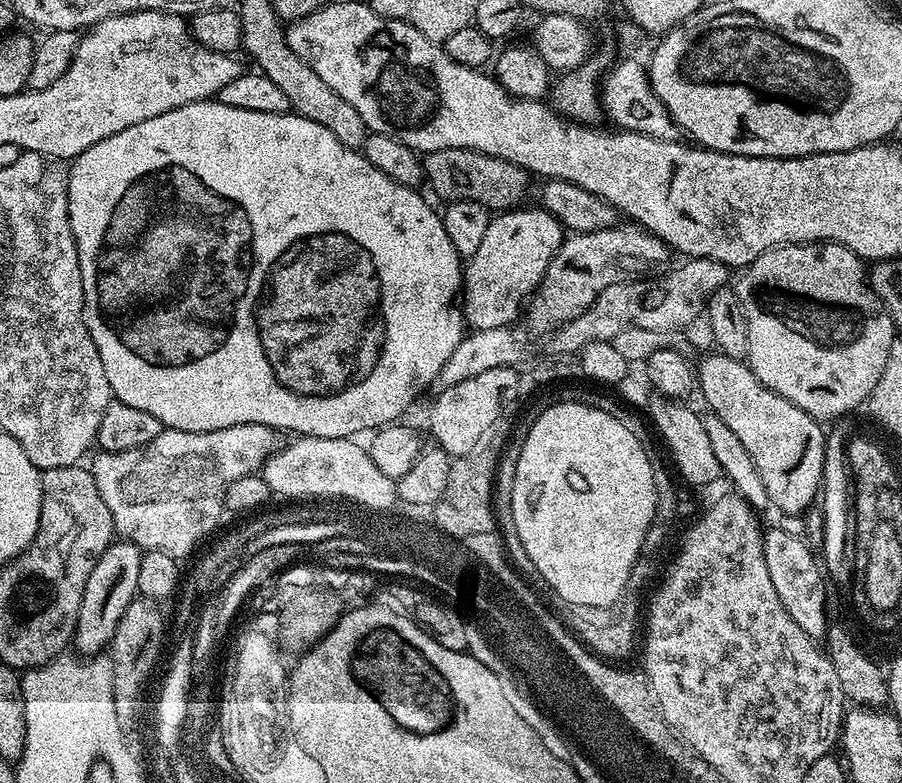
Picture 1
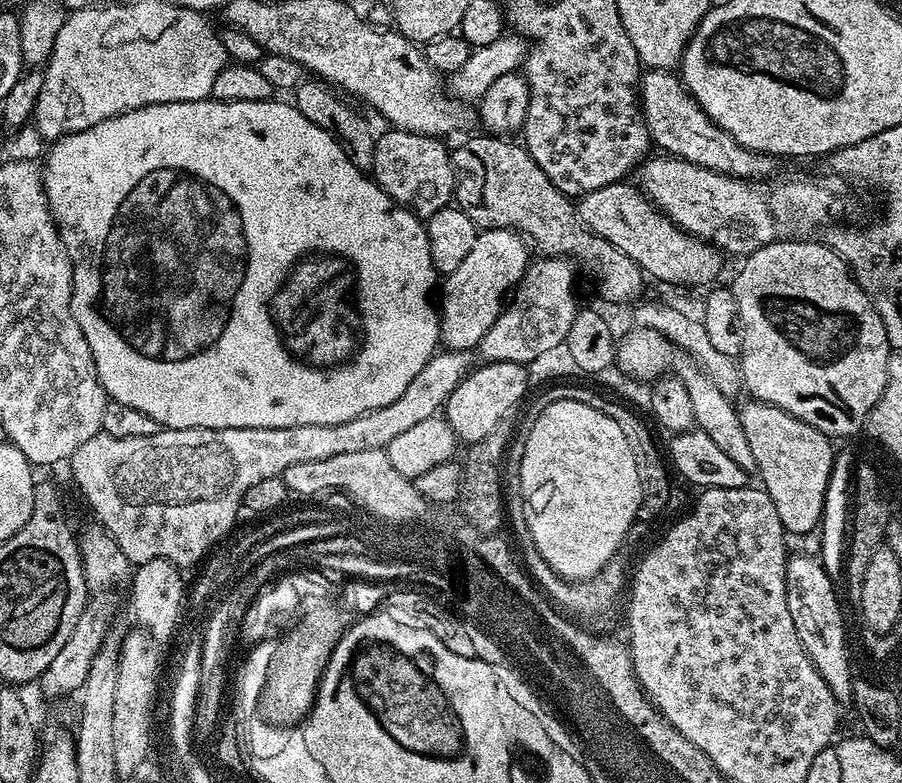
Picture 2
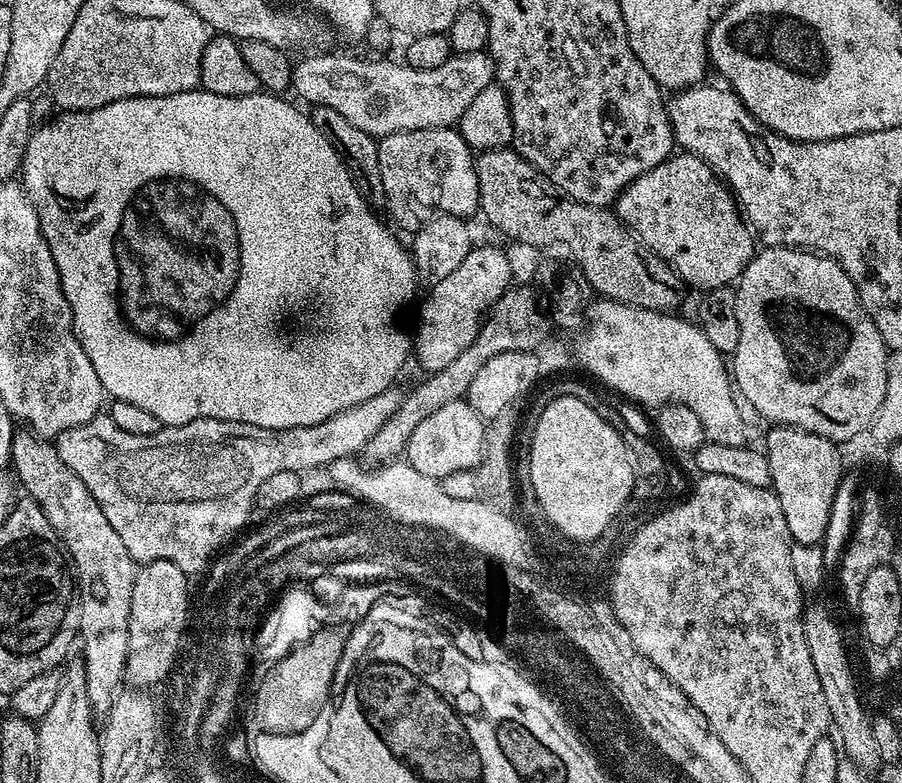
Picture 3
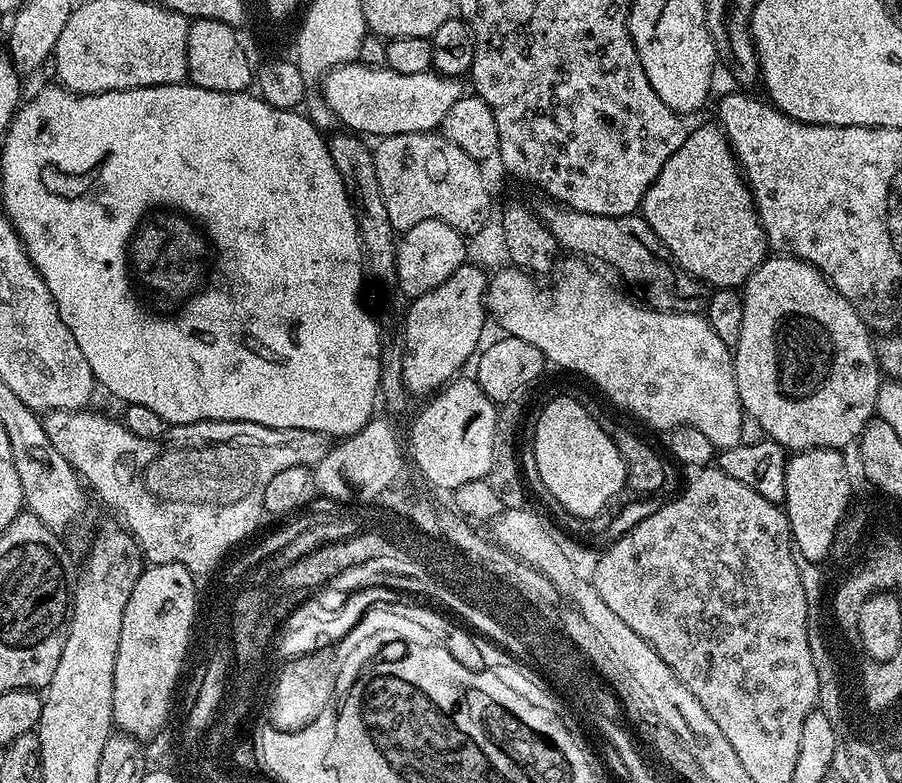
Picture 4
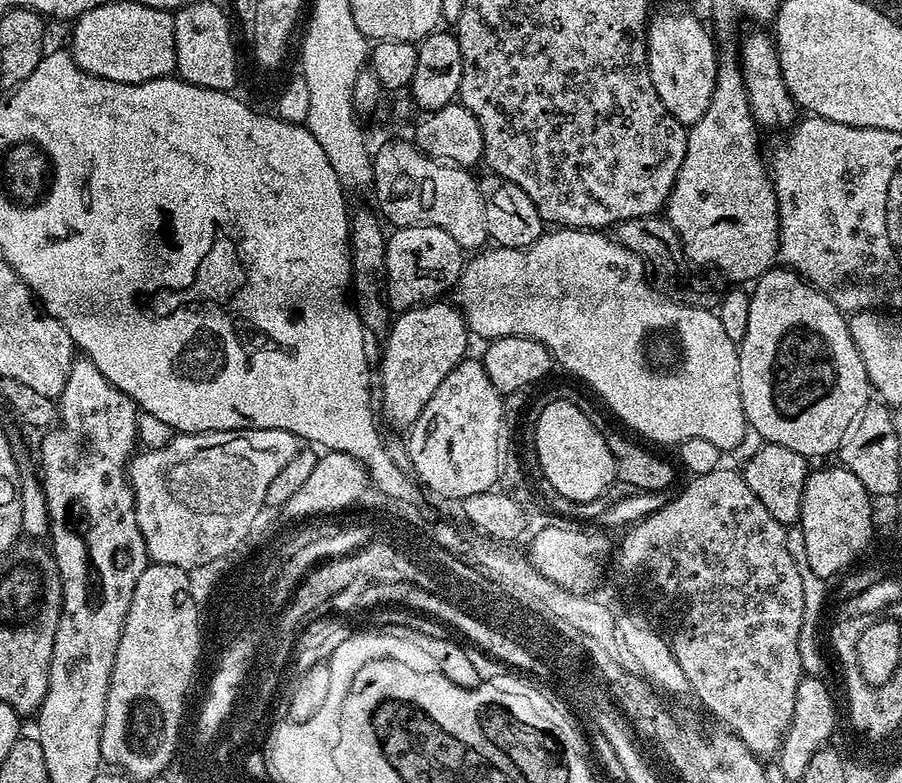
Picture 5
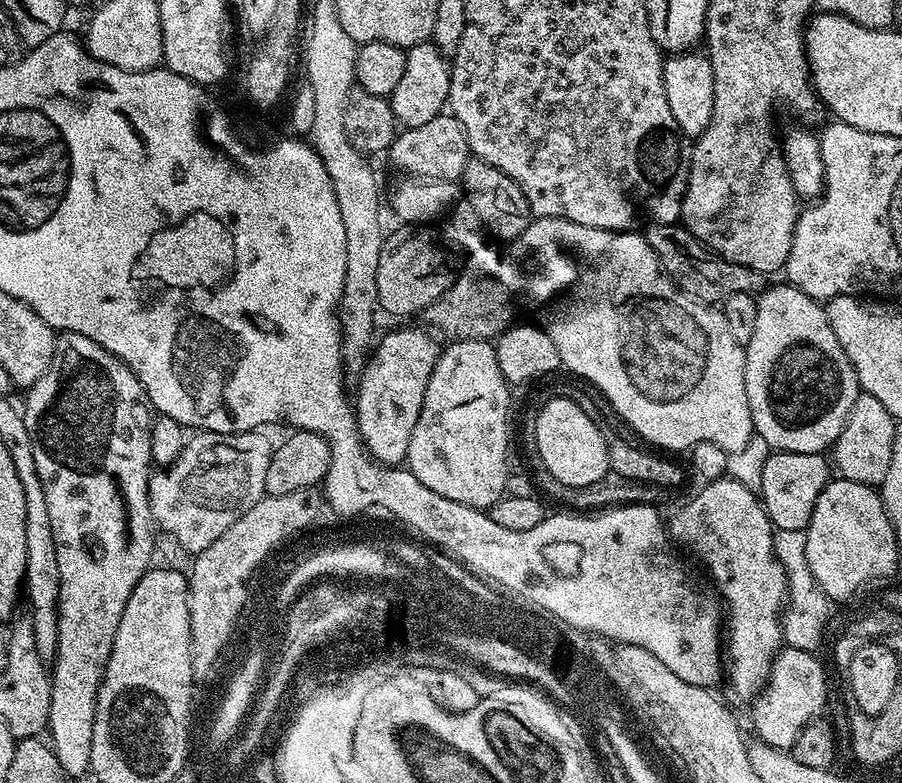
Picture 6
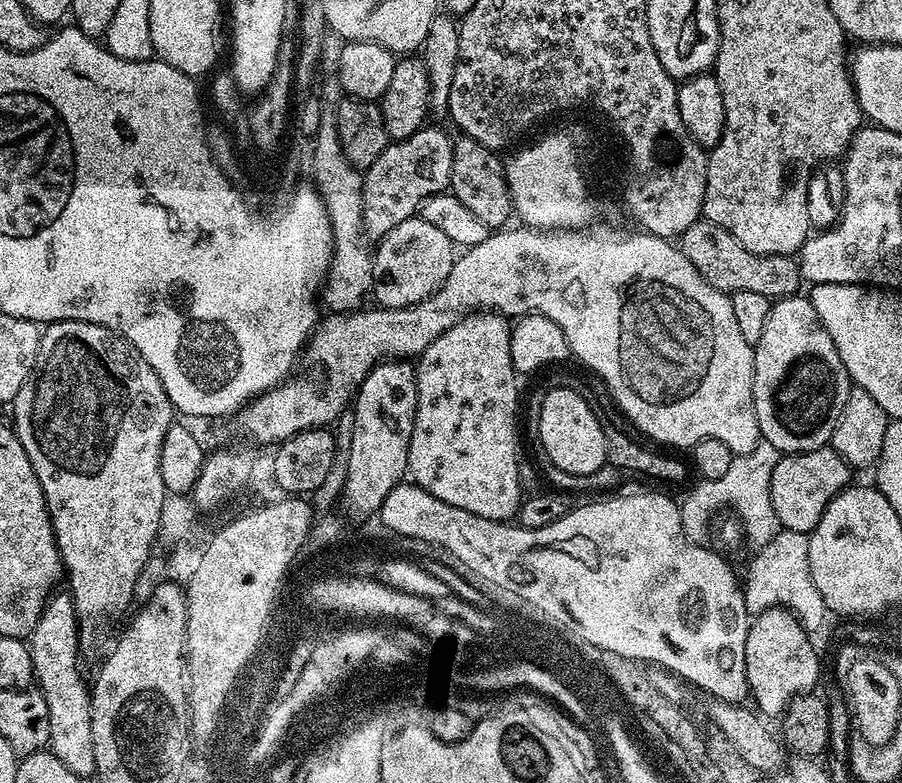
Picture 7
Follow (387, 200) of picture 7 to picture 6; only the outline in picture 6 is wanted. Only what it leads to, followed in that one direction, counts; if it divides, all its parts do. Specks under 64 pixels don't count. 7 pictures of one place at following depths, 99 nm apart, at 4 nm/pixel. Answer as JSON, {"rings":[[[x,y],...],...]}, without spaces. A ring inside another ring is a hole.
{"rings":[[[441,114],[430,118],[422,126],[404,128],[397,135],[392,147],[386,152],[400,174],[411,174],[425,181],[459,181],[464,174],[464,167],[470,158],[468,139],[462,126],[450,114]]]}

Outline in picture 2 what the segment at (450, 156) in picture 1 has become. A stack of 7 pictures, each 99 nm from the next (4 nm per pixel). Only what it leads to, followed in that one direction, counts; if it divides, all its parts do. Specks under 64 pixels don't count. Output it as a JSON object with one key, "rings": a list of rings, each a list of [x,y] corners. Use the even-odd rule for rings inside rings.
{"rings":[[[491,134],[479,135],[472,136],[465,144],[451,149],[451,162],[455,176],[455,207],[461,208],[475,222],[477,229],[510,228],[514,232],[519,232],[525,241],[530,242],[535,251],[537,248],[540,251],[537,253],[541,257],[571,258],[581,269],[584,267],[596,279],[596,288],[606,303],[629,303],[628,305],[631,305],[633,302],[639,301],[643,297],[640,295],[644,292],[646,273],[643,268],[638,266],[638,262],[634,262],[634,258],[622,254],[622,250],[618,250],[618,246],[606,242],[606,238],[595,236],[581,224],[580,219],[576,216],[576,207],[573,201],[548,181],[546,174],[542,174],[538,162],[534,162],[534,158],[523,143],[512,138],[501,138]]]}

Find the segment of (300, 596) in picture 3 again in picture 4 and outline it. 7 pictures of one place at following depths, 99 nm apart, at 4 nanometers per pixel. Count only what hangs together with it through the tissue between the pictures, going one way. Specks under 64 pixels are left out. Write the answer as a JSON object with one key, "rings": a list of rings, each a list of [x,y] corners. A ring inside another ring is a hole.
{"rings":[[[380,584],[365,586],[354,591],[343,602],[340,608],[330,608],[322,604],[318,604],[315,599],[310,599],[299,605],[288,616],[285,621],[281,634],[276,642],[278,652],[284,660],[295,659],[298,656],[308,655],[315,652],[319,647],[320,641],[322,642],[338,642],[341,638],[345,637],[356,624],[361,621],[367,612],[371,611],[378,603],[390,604],[394,598],[393,592]],[[380,601],[380,602],[377,602]],[[318,638],[322,639],[318,641]]]}

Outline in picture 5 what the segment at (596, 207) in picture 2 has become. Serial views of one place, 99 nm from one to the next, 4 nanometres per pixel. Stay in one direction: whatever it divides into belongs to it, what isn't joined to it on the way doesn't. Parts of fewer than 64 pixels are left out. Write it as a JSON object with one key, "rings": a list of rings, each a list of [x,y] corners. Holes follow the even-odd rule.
{"rings":[[[721,51],[716,66],[716,85],[714,86],[714,98],[710,98],[710,107],[706,114],[698,118],[698,122],[688,128],[688,141],[686,142],[686,158],[682,158],[682,170],[678,170],[678,178],[668,195],[666,205],[666,219],[674,226],[674,230],[680,239],[680,245],[684,247],[685,257],[696,264],[709,264],[720,272],[725,272],[732,279],[732,282],[755,282],[777,263],[780,250],[780,219],[778,218],[778,202],[776,192],[772,188],[772,178],[769,165],[760,157],[760,136],[758,125],[752,118],[752,111],[748,105],[748,95],[744,89],[744,79],[740,73],[740,61],[737,53]]]}

